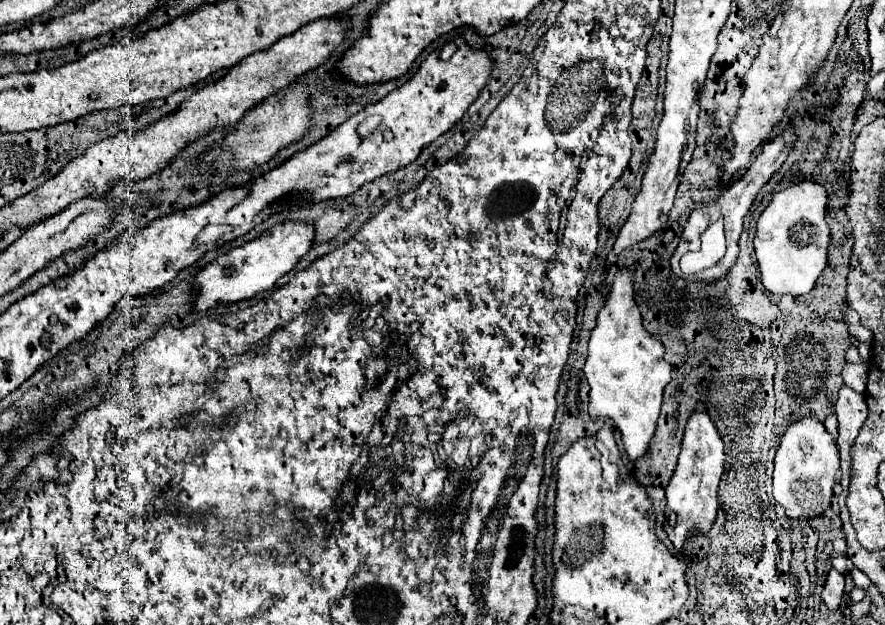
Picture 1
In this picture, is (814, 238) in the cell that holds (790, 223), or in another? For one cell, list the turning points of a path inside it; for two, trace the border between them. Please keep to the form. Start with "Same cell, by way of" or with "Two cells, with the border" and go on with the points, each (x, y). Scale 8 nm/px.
Same cell, by way of (803, 211), (822, 226)

